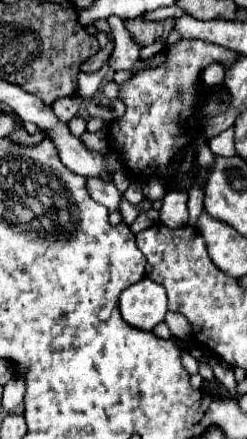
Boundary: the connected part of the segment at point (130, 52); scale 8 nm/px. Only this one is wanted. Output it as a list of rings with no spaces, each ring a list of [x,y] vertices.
[[[109,16],[107,24],[109,24],[109,28],[113,32],[113,40],[115,40],[115,50],[109,56],[109,70],[113,70],[113,72],[127,70],[139,60],[139,50],[141,48],[131,40],[131,36],[125,30],[121,18]]]

